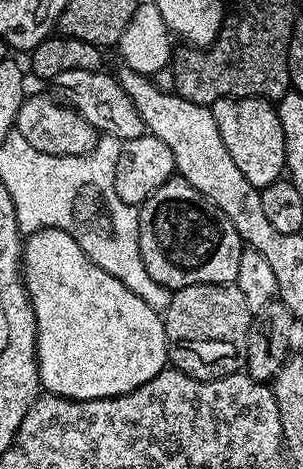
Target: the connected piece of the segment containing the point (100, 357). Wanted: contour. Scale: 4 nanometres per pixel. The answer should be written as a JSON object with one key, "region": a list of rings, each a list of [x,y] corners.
{"region":[[[39,229],[30,234],[23,243],[21,276],[37,319],[35,354],[39,360],[39,384],[43,393],[74,401],[126,395],[141,387],[141,383],[149,383],[149,379],[168,364],[160,310],[149,307],[149,303],[133,295],[121,279],[97,267],[97,263],[81,251],[73,235],[60,229]]]}

